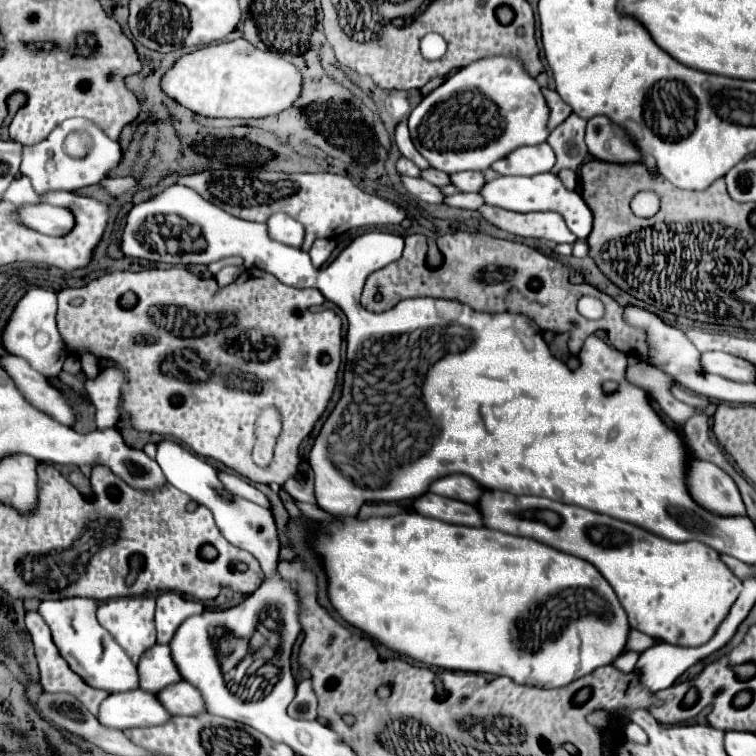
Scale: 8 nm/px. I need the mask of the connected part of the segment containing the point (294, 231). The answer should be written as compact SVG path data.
M275 213L269 217L267 227L269 227L271 239L281 241L281 243L291 245L291 247L303 245L303 237L305 237L303 225L299 221L295 221L293 217L289 217L285 213Z

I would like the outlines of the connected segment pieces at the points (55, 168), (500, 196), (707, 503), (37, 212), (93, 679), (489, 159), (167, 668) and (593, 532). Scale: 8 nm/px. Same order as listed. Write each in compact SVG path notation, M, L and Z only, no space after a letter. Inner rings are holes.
M73 117L73 119L67 119L61 125L57 125L45 141L31 145L31 147L23 147L21 173L31 179L37 195L45 195L45 193L51 193L51 191L77 191L81 187L101 183L119 165L119 159L121 159L121 147L119 147L117 141L111 141L103 133L103 129L97 127L91 119ZM73 125L81 125L93 137L93 149L89 151L89 155L85 159L73 159L63 149L63 141L65 141L67 133L73 131Z
M543 173L543 175L533 175L533 177L499 177L495 181L485 183L481 189L481 195L487 205L503 207L509 211L557 211L563 215L567 227L579 237L587 239L591 229L593 229L593 213L583 201L579 191L569 191L563 181L555 173Z
M691 459L687 485L689 493L697 503L701 503L701 507L717 515L745 515L737 483L715 463Z
M47 203L19 205L17 215L21 223L25 223L27 227L53 237L63 237L75 225L73 213L69 213L69 209L47 205Z
M87 597L73 599L49 599L39 605L41 617L49 623L53 641L59 653L65 657L69 667L81 675L91 687L105 691L131 691L139 687L137 663L129 659L129 655L115 643L115 639L99 625L97 621L99 601Z
M491 55L477 59L457 73L445 79L443 85L433 89L409 115L411 141L417 151L431 163L431 167L445 173L459 171L485 171L501 157L507 157L511 151L523 145L537 145L549 137L549 107L541 93L539 83L525 71L519 57Z
M153 645L139 661L141 689L157 693L177 681L183 681L177 665L173 665L169 645Z
M487 489L479 499L479 509L485 513L485 527L489 529L533 537L535 541L593 563L615 589L633 629L665 643L679 647L705 645L741 593L743 581L731 573L715 549L699 541L675 543L627 521L547 497L523 499L513 493ZM521 501L525 501L525 529Z

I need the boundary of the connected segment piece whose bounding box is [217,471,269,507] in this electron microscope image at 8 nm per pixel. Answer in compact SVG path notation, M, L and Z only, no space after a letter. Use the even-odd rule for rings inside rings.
M217 471L217 475L219 475L221 481L227 481L225 485L227 485L227 489L229 489L231 493L235 493L235 495L239 495L239 497L245 497L245 499L249 499L249 501L255 501L255 503L259 503L259 505L263 505L263 507L269 507L267 497L265 497L261 491L257 491L255 487L251 487L241 475L229 473L229 471Z

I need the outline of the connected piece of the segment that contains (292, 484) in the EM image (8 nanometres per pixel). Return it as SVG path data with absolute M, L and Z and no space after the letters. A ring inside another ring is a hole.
M307 463L299 467L301 474L296 478L288 479L283 485L284 489L294 501L315 503L313 497L313 473Z

